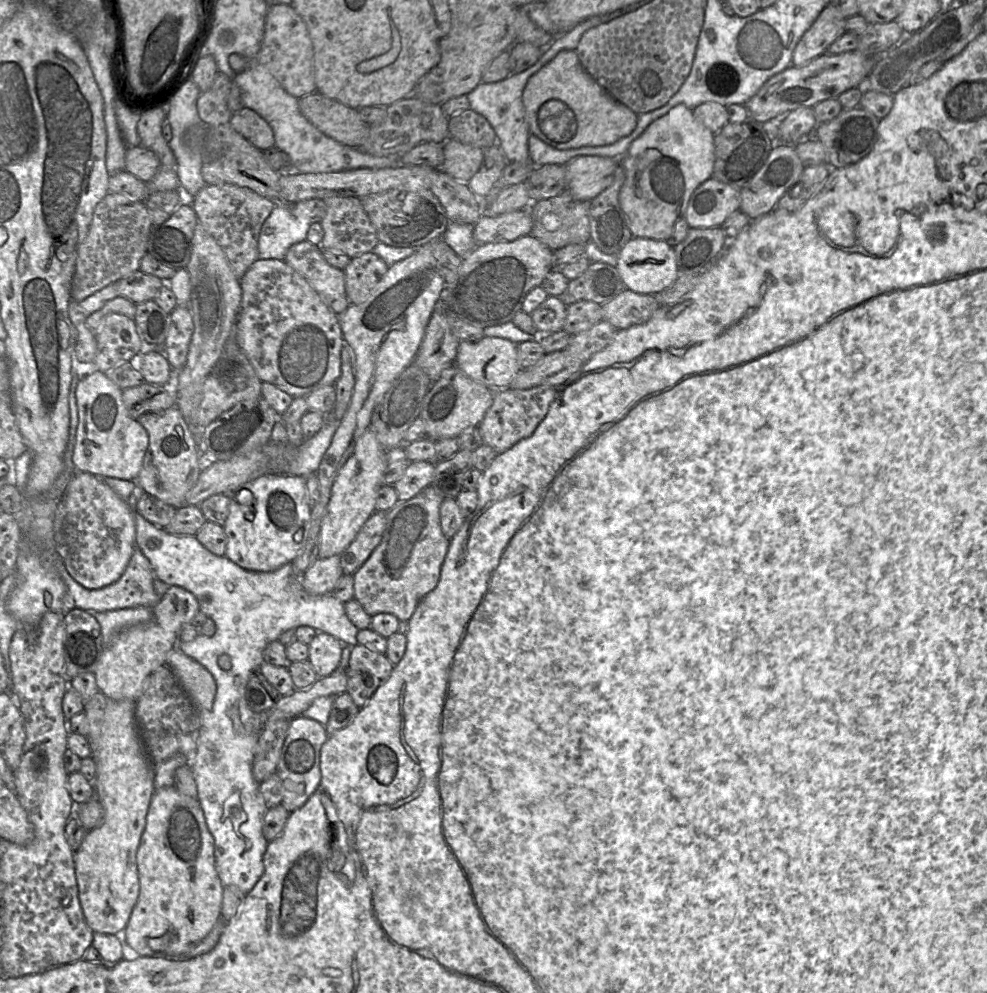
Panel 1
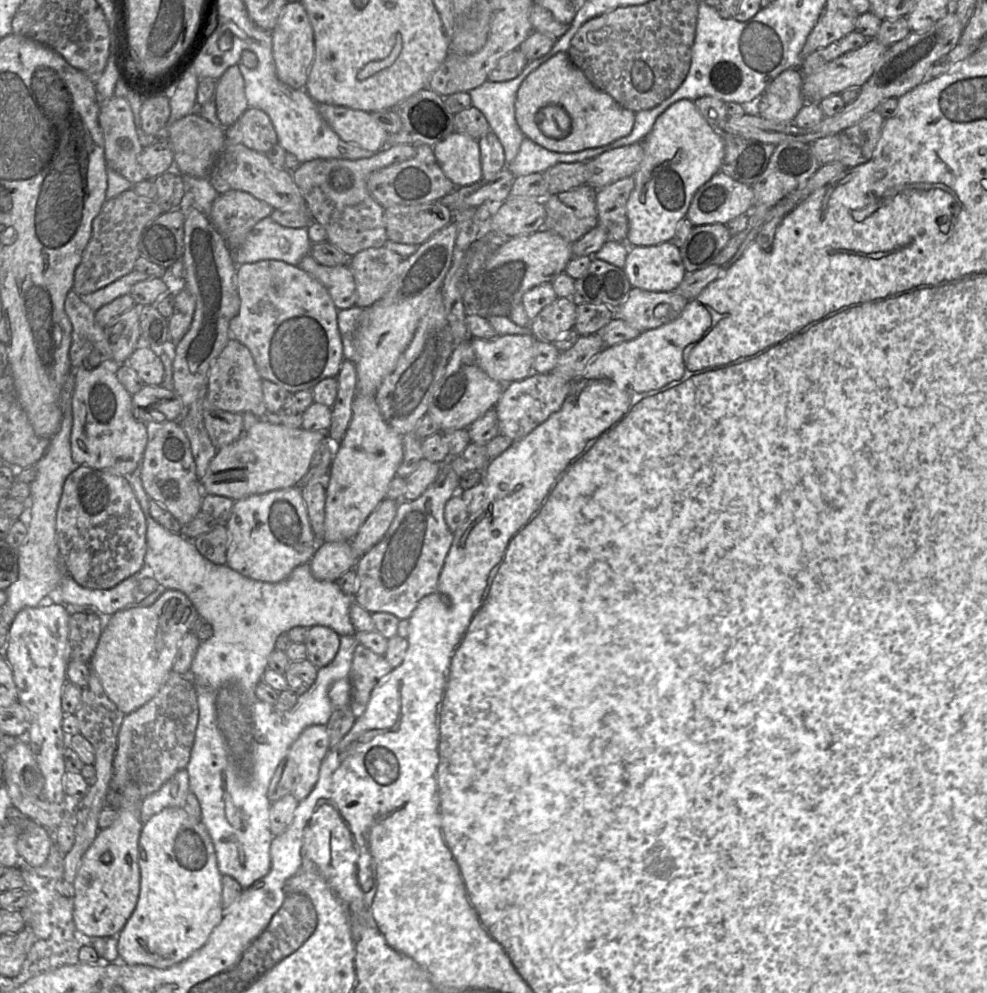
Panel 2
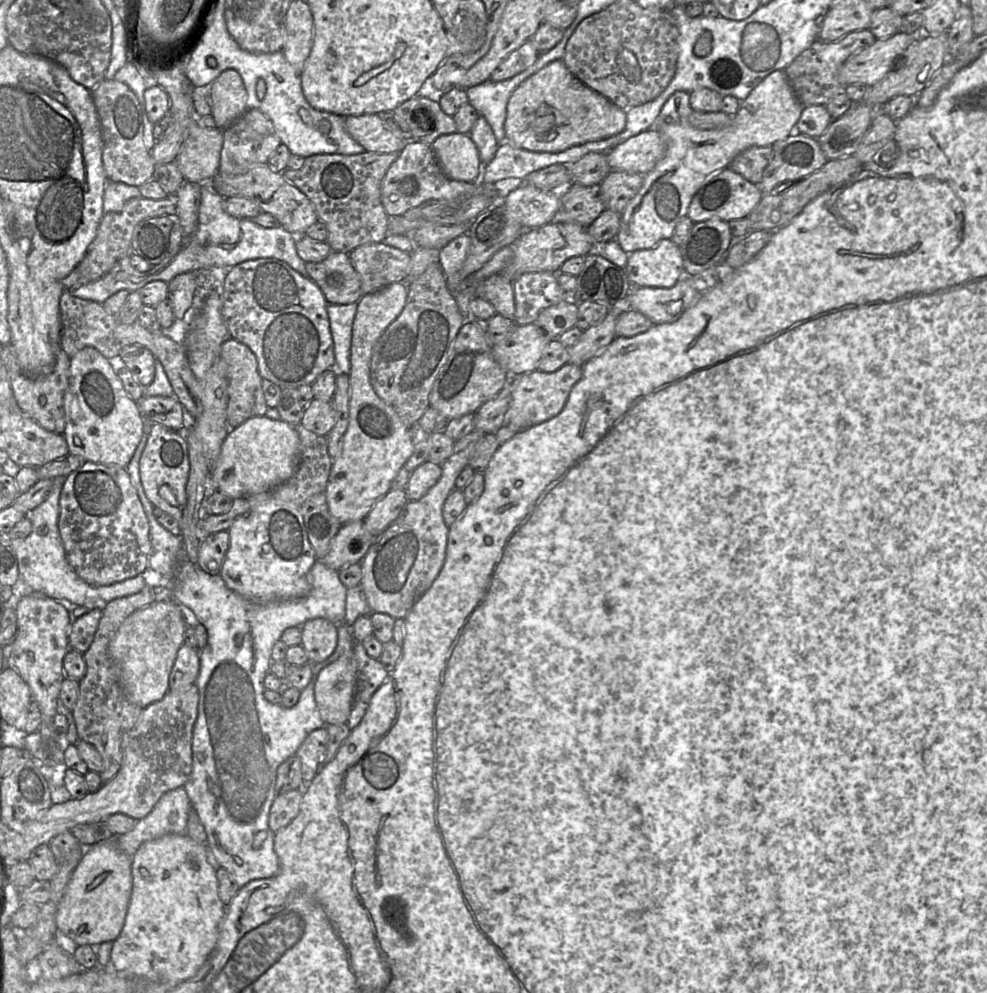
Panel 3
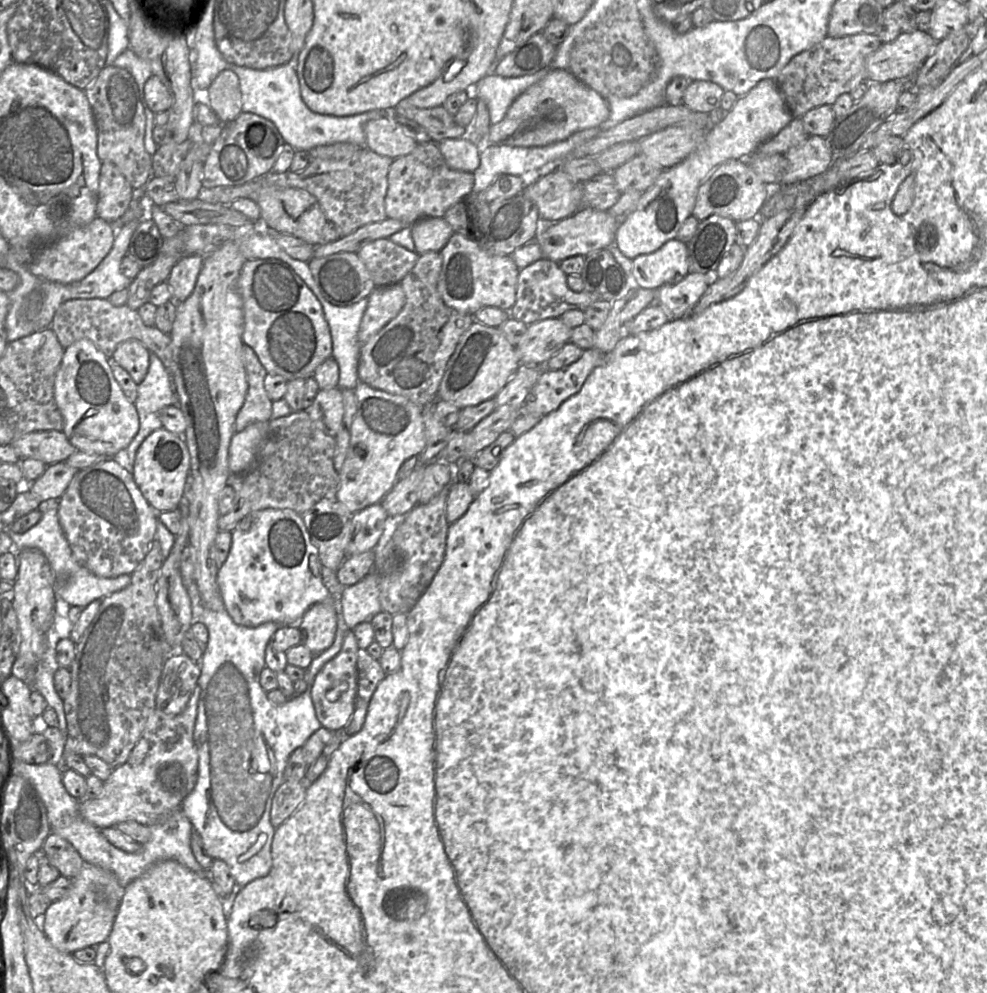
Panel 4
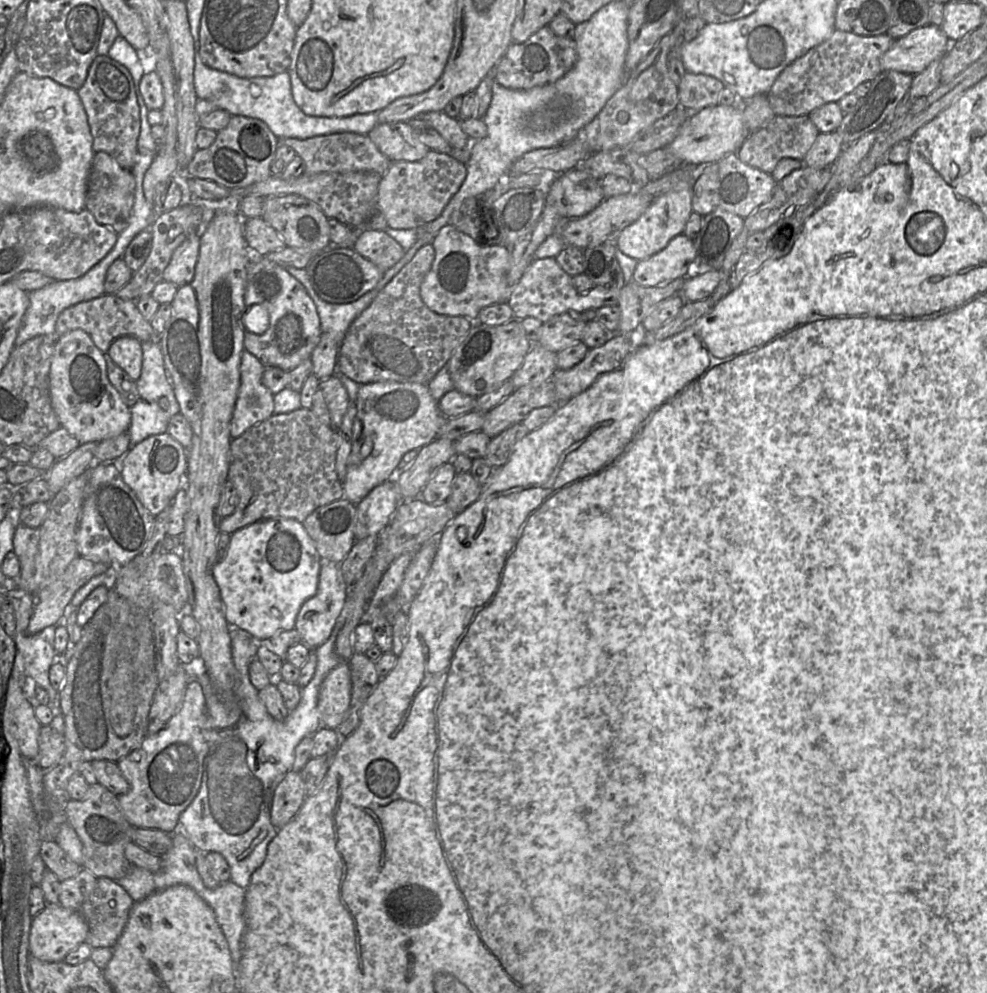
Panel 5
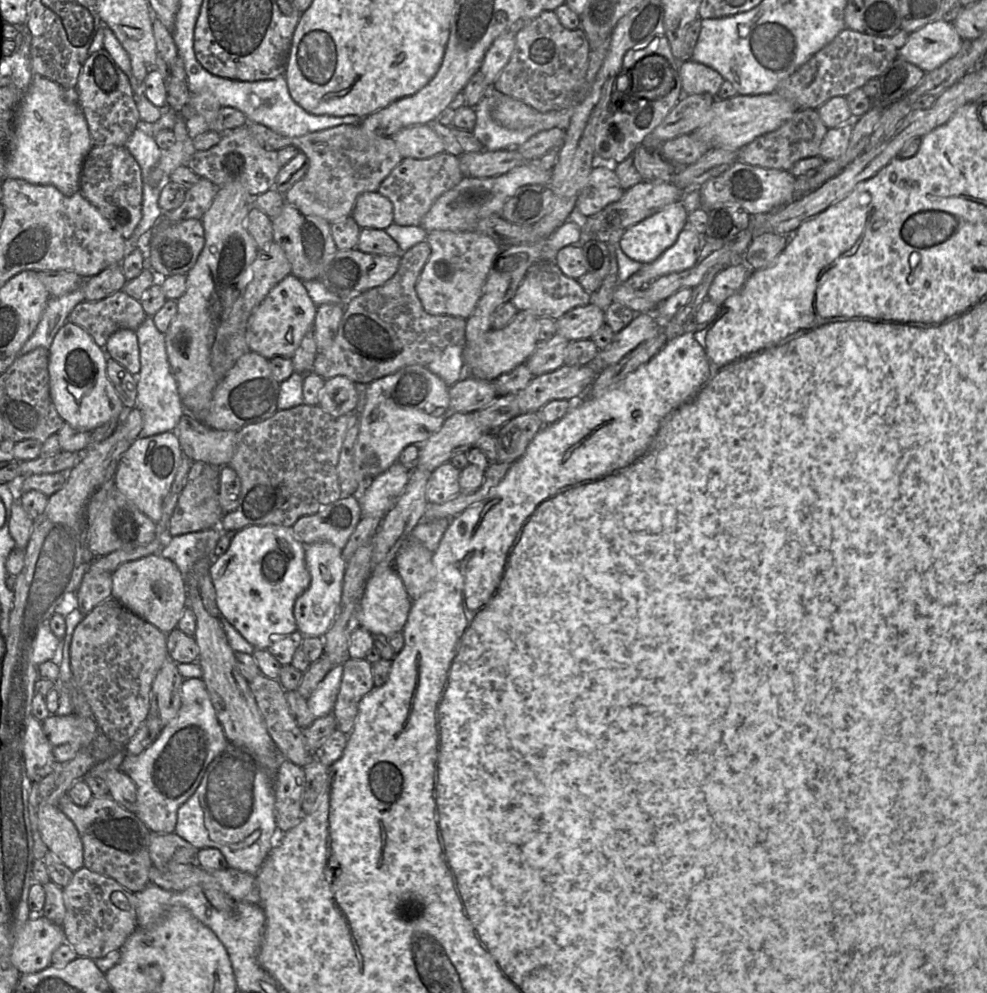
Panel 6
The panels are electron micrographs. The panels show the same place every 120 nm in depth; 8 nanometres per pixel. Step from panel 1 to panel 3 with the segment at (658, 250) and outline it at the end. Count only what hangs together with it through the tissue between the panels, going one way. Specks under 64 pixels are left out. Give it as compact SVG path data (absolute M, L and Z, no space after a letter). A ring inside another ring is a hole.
M670 238L663 239L650 249L637 250L628 255L625 272L635 287L670 288L684 277L681 250Z

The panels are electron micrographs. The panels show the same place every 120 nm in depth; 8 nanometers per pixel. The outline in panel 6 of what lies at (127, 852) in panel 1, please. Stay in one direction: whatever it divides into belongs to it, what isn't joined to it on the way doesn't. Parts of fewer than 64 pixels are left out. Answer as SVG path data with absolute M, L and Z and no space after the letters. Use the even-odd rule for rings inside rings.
M45 916L28 919L11 951L11 962L20 974L36 973L51 965L53 952L66 942L62 926Z

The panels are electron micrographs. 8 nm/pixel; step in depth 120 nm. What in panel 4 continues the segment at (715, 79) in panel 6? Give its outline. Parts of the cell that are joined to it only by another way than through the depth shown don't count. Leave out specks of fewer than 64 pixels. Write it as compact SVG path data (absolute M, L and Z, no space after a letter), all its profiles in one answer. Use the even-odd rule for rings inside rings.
M694 80L686 88L683 104L695 112L710 113L721 109L725 90L711 81Z

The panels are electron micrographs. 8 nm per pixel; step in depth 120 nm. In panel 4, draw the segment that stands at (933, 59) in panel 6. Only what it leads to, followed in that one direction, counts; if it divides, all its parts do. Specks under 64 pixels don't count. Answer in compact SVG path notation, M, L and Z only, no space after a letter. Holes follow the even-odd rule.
M921 30L903 33L895 40L883 43L866 59L867 80L905 81L915 75L936 43L929 32Z

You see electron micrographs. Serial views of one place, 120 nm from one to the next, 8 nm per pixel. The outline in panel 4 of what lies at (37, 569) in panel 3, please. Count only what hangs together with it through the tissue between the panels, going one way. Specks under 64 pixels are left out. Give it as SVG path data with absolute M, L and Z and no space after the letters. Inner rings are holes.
M59 499L42 501L39 506L43 513L40 521L24 533L16 533L8 529L16 553L25 548L38 548L48 560L54 573L54 591L57 597L70 606L86 607L94 600L105 597L126 588L131 582L130 575L120 575L114 578L101 578L94 575L75 558L69 542L61 528L58 519Z

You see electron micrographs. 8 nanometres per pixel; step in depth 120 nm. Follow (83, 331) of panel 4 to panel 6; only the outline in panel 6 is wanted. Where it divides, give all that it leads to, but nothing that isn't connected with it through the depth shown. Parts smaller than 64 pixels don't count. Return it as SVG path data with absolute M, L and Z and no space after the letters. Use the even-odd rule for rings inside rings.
M120 290L101 300L77 304L67 322L83 328L104 349L113 333L121 329L136 331L146 317L140 301Z

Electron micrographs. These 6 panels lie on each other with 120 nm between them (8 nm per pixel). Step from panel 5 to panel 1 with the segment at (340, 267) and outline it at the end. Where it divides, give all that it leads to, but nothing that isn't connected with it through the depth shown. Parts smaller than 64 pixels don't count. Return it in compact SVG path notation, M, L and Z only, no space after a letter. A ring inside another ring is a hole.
M305 240L292 245L284 261L304 277L325 304L338 316L350 305L345 290L345 273L332 267L323 256L321 245Z

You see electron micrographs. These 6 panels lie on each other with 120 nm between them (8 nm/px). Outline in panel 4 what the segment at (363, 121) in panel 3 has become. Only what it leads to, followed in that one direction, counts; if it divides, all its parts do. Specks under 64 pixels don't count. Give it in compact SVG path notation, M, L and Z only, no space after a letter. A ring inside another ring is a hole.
M392 115L370 120L364 127L366 148L392 159L411 153L418 142L407 134Z

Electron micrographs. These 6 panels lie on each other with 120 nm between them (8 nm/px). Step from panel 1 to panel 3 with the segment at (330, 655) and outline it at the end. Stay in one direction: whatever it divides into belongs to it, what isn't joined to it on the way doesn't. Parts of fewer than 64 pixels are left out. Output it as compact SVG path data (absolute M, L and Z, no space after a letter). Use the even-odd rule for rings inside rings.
M324 618L308 620L301 627L302 643L309 663L326 660L336 649L338 624Z

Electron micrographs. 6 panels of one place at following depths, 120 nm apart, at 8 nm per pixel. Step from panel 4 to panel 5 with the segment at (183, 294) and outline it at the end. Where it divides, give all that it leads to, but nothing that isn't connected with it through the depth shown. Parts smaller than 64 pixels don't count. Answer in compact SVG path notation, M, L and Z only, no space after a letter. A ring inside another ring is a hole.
M196 232L191 233L173 252L171 260L163 272L163 280L171 282L177 287L190 283L195 275L199 249L200 237Z

